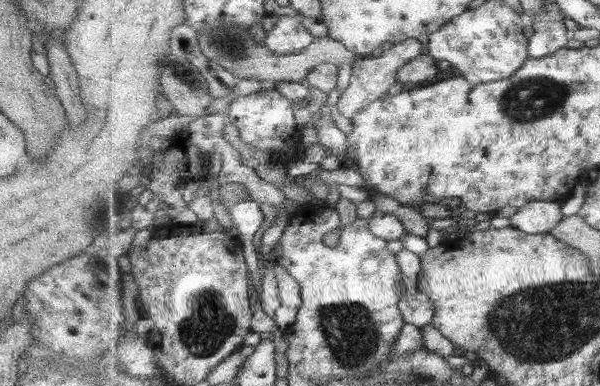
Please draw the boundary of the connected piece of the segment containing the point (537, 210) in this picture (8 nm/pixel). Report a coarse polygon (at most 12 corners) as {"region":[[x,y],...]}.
{"region":[[538,200],[507,212],[509,225],[531,235],[561,223],[561,204]]}

